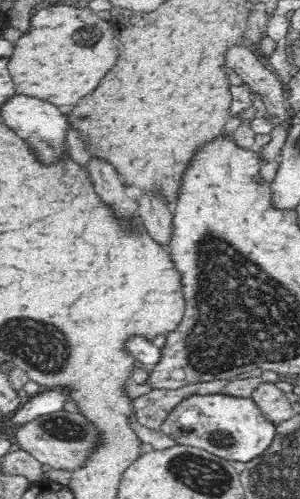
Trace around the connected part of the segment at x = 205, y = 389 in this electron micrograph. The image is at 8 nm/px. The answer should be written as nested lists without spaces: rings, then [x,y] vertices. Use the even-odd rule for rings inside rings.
[[[212,380],[212,382],[196,382],[190,386],[177,389],[156,389],[134,400],[134,415],[137,422],[148,429],[160,430],[166,417],[182,400],[192,396],[208,396],[220,394],[227,380]]]

